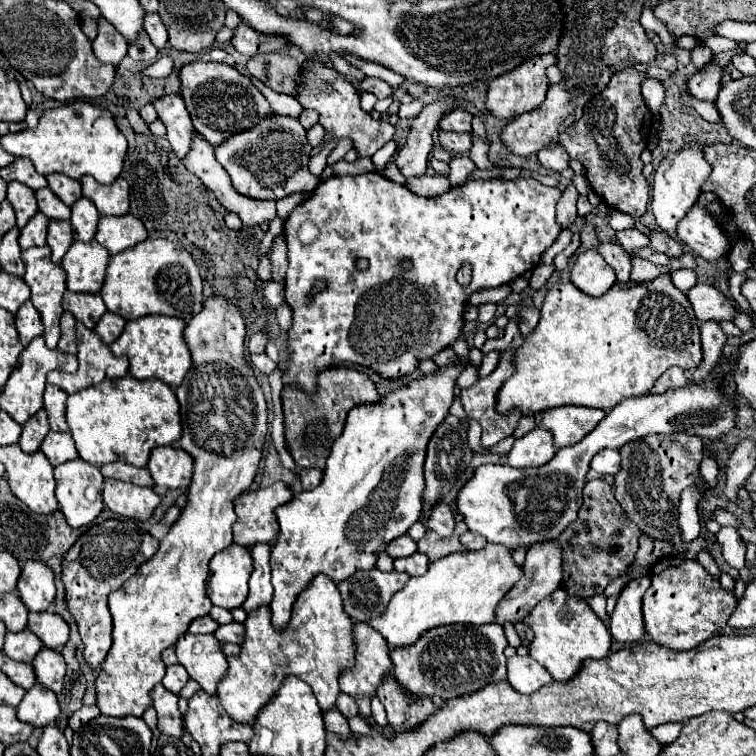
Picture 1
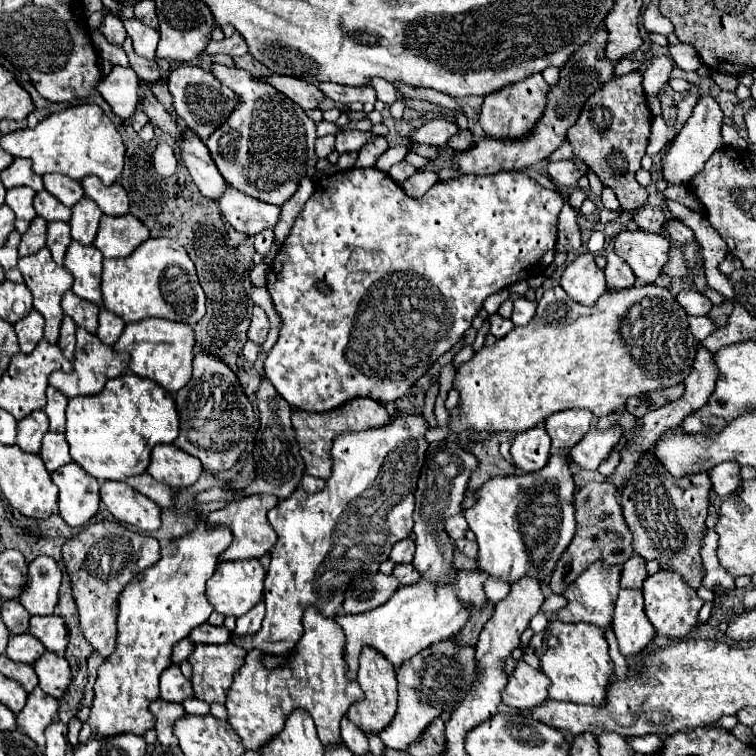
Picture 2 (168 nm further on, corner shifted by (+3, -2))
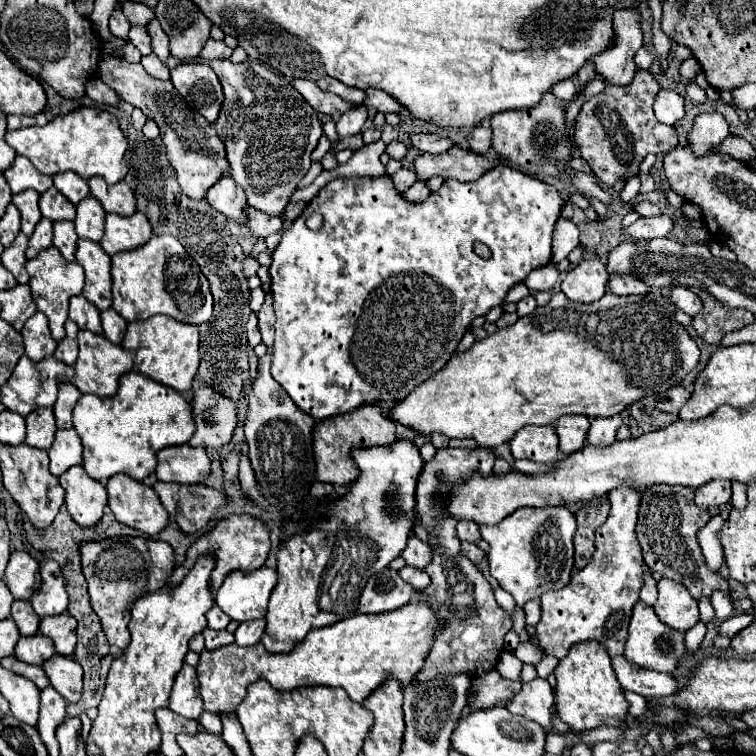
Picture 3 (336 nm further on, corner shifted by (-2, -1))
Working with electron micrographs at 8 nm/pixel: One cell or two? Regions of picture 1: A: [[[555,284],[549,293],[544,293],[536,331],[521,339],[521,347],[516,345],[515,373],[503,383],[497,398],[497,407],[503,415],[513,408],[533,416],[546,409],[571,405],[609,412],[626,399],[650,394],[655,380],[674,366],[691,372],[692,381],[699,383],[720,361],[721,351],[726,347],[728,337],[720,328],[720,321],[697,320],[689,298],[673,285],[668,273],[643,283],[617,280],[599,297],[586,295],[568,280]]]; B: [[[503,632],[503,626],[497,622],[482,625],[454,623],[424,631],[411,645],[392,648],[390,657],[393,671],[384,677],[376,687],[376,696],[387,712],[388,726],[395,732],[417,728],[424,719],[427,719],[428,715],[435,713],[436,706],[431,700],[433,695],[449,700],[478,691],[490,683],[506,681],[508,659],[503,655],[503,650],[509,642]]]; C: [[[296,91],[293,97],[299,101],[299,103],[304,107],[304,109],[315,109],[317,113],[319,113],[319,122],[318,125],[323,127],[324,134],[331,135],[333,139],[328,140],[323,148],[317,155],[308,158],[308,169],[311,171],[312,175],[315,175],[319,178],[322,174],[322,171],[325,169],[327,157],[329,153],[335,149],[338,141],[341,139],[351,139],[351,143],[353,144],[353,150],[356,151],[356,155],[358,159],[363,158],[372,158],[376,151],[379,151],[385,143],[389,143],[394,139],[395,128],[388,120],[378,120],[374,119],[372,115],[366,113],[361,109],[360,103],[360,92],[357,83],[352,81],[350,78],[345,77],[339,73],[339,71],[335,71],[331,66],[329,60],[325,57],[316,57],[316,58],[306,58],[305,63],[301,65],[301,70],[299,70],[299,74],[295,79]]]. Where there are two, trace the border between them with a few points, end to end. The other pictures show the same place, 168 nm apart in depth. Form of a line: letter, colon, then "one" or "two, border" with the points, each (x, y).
A: two, border (701, 323), (699, 325), (699, 335), (702, 358), (700, 363), (690, 371)
B: two, border (393, 671), (396, 680), (405, 689), (419, 697), (427, 695), (430, 698)
C: one

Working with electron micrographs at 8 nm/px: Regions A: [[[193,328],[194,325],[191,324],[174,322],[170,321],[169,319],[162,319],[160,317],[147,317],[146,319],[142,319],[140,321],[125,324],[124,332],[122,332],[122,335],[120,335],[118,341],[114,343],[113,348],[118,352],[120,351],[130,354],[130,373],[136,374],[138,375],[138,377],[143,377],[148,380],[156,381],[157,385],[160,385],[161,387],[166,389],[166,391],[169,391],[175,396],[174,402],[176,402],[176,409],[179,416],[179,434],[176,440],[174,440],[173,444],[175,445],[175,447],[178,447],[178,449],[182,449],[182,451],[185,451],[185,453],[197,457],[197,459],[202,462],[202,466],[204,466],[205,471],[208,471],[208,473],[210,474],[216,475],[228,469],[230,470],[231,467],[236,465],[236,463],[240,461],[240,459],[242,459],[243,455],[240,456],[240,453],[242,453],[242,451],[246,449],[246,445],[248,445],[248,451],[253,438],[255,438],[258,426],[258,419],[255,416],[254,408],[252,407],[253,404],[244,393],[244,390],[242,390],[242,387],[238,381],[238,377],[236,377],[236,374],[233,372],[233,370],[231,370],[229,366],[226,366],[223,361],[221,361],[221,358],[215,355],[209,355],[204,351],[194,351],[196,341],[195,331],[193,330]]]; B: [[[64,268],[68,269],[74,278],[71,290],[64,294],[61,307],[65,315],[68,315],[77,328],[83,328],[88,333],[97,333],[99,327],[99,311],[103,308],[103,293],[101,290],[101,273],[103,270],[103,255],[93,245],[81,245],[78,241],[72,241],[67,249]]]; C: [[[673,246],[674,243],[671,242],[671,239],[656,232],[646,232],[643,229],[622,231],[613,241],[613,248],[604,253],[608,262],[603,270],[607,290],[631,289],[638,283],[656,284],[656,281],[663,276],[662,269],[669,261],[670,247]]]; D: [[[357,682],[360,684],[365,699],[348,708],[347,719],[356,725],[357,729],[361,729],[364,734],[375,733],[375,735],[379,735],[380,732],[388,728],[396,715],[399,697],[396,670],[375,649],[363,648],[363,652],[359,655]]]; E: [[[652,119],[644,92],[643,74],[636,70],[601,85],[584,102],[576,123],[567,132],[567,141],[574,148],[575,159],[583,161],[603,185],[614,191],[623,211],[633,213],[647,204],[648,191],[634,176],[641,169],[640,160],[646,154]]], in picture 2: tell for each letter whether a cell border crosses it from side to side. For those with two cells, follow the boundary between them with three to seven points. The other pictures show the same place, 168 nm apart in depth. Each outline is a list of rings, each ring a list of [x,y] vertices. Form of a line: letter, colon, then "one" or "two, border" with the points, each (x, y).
A: two, border (195, 352), (192, 359), (191, 375), (174, 395)
B: two, border (70, 290), (82, 298), (95, 303), (100, 308)
C: two, border (612, 248), (628, 265), (638, 282)
D: one
E: one

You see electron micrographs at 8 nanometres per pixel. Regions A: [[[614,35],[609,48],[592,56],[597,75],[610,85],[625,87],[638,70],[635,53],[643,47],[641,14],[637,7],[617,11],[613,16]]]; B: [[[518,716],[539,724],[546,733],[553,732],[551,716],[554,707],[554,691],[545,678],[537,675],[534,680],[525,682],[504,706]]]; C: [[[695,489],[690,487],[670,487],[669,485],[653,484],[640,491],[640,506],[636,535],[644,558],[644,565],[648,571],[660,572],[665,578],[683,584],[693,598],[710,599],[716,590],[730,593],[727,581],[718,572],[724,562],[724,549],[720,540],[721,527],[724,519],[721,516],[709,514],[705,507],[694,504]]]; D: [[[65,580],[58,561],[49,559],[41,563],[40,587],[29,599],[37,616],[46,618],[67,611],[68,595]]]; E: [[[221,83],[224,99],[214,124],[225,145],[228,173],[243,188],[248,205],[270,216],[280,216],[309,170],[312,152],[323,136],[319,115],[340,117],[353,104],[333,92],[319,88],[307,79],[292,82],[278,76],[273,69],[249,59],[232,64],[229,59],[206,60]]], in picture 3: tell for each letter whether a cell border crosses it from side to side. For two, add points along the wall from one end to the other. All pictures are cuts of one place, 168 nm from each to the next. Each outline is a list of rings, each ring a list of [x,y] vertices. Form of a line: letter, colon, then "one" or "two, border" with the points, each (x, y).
A: one
B: one
C: two, border (711, 518), (696, 533), (696, 537), (704, 563), (709, 569), (717, 573)
D: one
E: two, border (291, 82), (292, 87), (318, 115)

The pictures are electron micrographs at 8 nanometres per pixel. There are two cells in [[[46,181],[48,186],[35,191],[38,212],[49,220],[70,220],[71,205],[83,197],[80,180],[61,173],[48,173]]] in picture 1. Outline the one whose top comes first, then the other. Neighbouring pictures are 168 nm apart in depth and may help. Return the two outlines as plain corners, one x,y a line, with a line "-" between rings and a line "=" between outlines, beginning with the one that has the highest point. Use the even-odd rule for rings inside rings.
48,173
46,181
51,192
55,193
70,208
83,197
80,180
75,180
61,173
=
48,186
35,191
38,212
43,213
49,220
70,220
71,210

